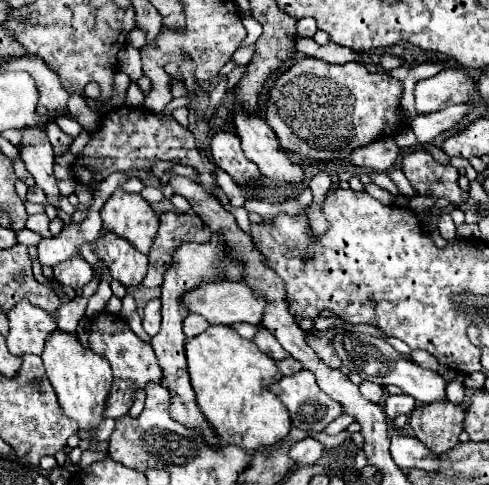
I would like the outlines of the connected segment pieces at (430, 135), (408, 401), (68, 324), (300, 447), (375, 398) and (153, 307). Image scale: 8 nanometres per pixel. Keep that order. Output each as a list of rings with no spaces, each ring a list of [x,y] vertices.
[[[456,104],[456,106],[448,106],[442,112],[434,112],[434,114],[420,114],[416,118],[410,120],[410,128],[414,130],[416,138],[420,144],[432,142],[440,132],[454,128],[466,114],[472,112],[470,104]]]
[[[400,394],[400,396],[388,396],[384,402],[384,414],[394,420],[400,414],[410,414],[416,408],[416,400],[412,400],[412,396]]]
[[[94,277],[82,288],[80,298],[74,298],[72,302],[62,304],[62,306],[52,314],[52,316],[56,316],[58,328],[62,328],[62,330],[74,334],[74,330],[76,330],[80,318],[84,316],[84,310],[86,310],[88,300],[97,291],[99,282],[100,280]]]
[[[304,438],[300,442],[296,442],[290,450],[290,456],[296,460],[298,466],[308,466],[308,464],[316,464],[316,458],[322,456],[322,444],[314,438]]]
[[[364,380],[362,384],[360,384],[360,392],[364,394],[364,398],[366,400],[372,400],[374,404],[380,404],[382,402],[382,386],[378,386],[378,384],[372,384],[372,382],[368,382],[368,380]]]
[[[152,298],[146,308],[144,308],[144,320],[142,320],[142,326],[146,330],[146,334],[150,336],[156,336],[158,330],[160,330],[160,298]]]

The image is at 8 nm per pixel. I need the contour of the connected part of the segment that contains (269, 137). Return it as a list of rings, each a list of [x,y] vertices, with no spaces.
[[[236,112],[234,116],[234,126],[236,126],[236,134],[240,136],[242,142],[242,150],[248,156],[248,160],[252,160],[260,172],[270,178],[274,184],[278,186],[298,186],[304,180],[304,170],[302,164],[296,164],[294,158],[290,158],[278,144],[276,134],[272,132],[272,128],[260,118],[260,116],[248,116],[244,112]]]

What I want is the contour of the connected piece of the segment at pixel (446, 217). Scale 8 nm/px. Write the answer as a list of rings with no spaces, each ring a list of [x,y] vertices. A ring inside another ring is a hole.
[[[442,214],[442,216],[440,216],[438,230],[440,230],[440,234],[442,234],[444,240],[452,240],[452,238],[456,238],[456,226],[454,226],[450,214]]]

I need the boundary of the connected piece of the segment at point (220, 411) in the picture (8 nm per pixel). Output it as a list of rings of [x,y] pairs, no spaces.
[[[210,326],[204,334],[192,338],[186,342],[186,356],[188,356],[188,372],[190,382],[196,394],[196,404],[200,406],[202,414],[210,422],[210,426],[216,430],[216,434],[228,442],[236,444],[238,448],[244,448],[248,454],[254,454],[258,448],[268,448],[280,440],[284,440],[290,434],[290,416],[280,398],[272,392],[268,392],[268,384],[282,378],[276,362],[268,358],[264,352],[252,344],[252,340],[240,338],[230,326]]]

